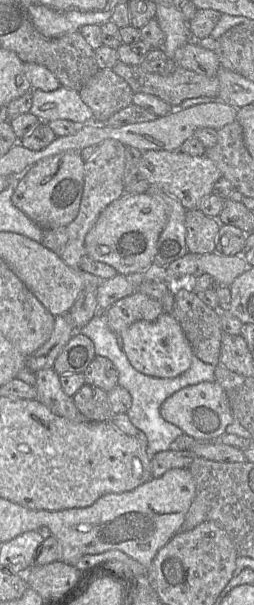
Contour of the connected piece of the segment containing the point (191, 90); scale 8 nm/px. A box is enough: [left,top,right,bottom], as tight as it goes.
[112,61,219,107]

